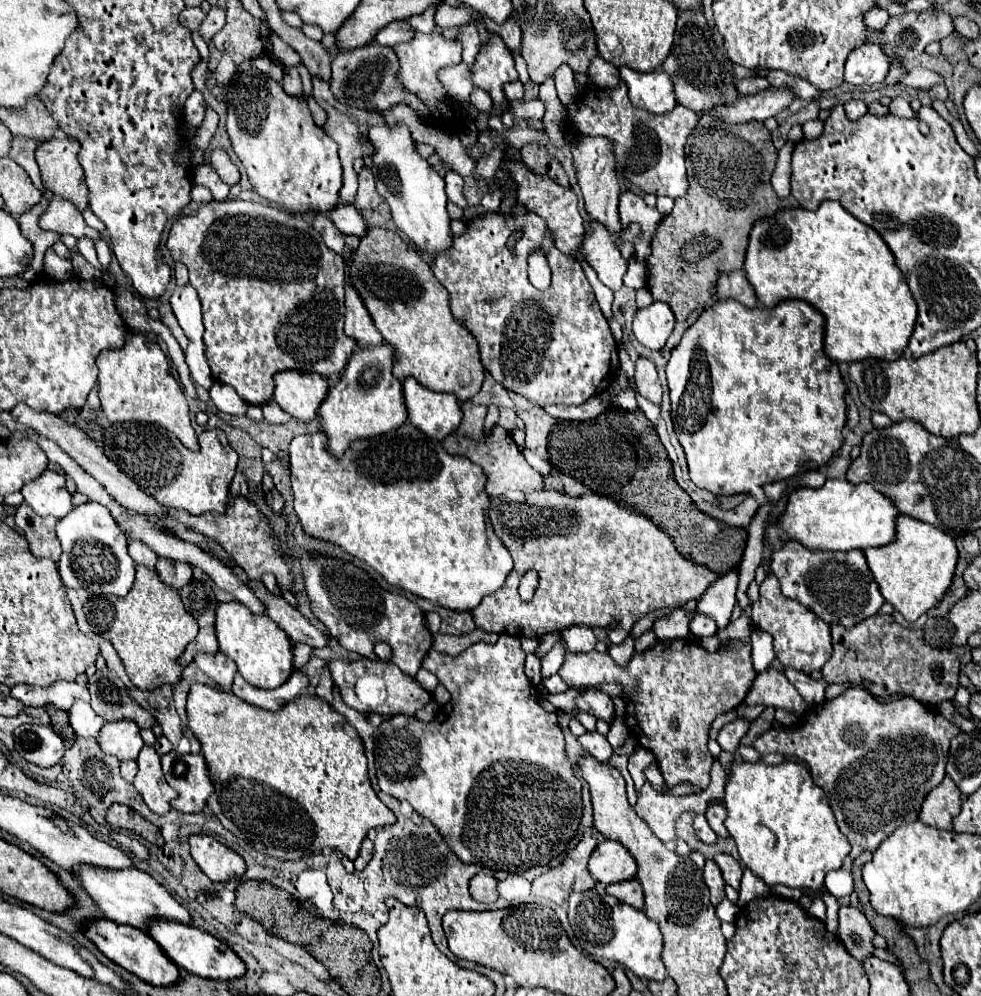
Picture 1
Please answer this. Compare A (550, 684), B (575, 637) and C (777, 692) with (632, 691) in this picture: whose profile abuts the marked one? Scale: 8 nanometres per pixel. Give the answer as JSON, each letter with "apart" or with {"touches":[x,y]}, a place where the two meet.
{"A":{"touches":[562,680]},"B":{"touches":[580,652]},"C":{"touches":[751,687]}}

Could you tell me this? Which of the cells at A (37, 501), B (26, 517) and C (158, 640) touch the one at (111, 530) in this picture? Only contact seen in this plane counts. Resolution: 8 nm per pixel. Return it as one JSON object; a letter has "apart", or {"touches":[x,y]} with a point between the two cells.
{"A":{"touches":[65,515]},"B":{"touches":[58,540]},"C":{"touches":[118,595]}}

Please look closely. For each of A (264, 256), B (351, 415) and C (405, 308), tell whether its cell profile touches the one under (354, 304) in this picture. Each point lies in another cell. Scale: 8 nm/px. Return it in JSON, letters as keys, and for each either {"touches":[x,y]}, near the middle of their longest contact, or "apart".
{"A":{"touches":[344,313]},"B":{"touches":[370,345]},"C":{"touches":[365,306]}}

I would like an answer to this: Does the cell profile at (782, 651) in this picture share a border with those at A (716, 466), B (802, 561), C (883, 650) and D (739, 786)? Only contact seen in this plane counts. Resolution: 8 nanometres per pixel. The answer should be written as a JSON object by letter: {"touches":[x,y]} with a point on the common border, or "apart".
{"A":"apart","B":{"touches":[797,600]},"C":{"touches":[832,647]},"D":"apart"}

